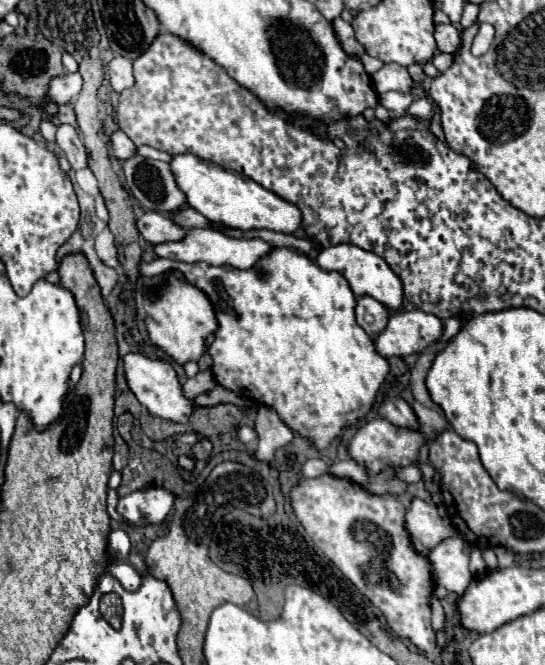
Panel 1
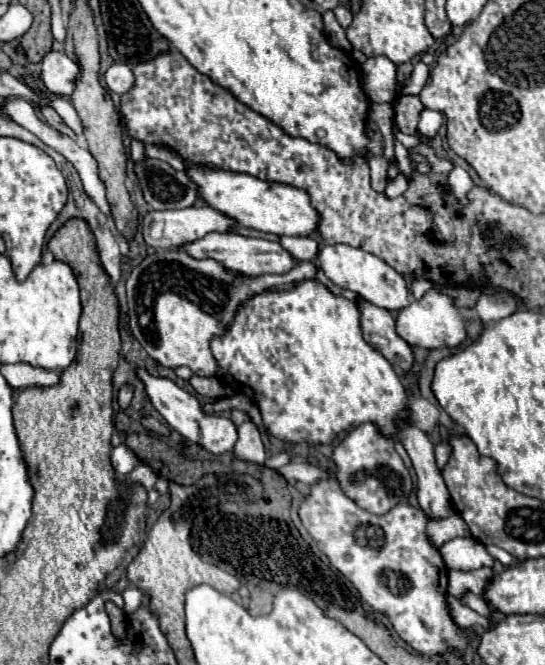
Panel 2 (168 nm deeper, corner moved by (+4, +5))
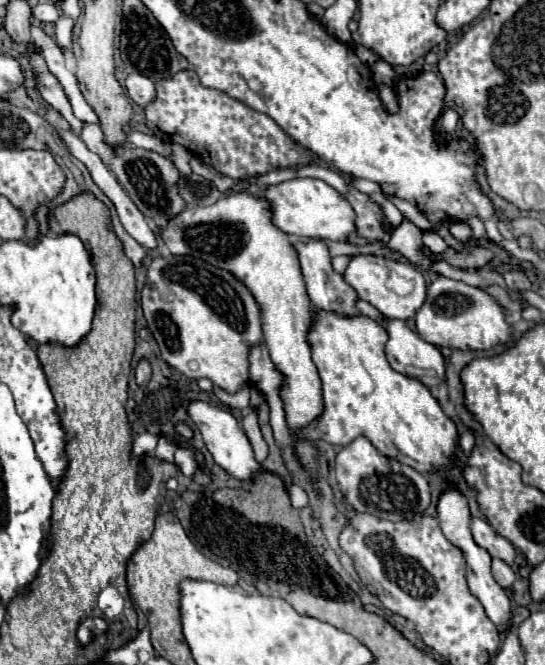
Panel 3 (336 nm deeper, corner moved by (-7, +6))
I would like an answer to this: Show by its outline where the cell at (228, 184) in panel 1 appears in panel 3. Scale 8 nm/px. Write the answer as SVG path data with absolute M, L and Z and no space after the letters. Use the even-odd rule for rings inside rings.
M295 178L289 182L281 182L277 186L271 186L261 196L271 204L273 224L287 234L305 236L305 238L323 238L323 240L335 240L335 242L343 242L351 234L355 234L355 212L351 204L343 194L339 194L323 180Z

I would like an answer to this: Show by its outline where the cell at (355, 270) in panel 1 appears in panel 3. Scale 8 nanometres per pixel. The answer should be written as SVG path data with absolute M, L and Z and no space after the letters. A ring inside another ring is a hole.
M351 256L351 262L345 270L347 284L359 294L361 300L375 306L387 320L409 320L417 314L427 298L427 286L423 272L409 262L397 262L379 256Z

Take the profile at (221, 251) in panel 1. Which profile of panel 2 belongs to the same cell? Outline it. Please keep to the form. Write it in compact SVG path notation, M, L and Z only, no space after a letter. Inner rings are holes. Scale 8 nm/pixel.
M208 233L206 237L192 241L192 243L184 243L178 249L188 253L194 259L214 259L220 265L224 265L226 269L240 271L240 273L246 273L252 277L266 275L266 273L286 273L298 263L294 257L290 257L290 253L286 249L282 249L282 245L278 241L242 237L236 233Z

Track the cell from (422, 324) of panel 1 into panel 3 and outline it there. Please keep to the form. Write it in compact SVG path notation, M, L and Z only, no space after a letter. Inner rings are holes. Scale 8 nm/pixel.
M439 276L429 286L427 300L417 312L415 322L419 336L429 344L459 350L489 350L493 346L505 346L511 340L513 328L505 318L507 310L485 290Z

